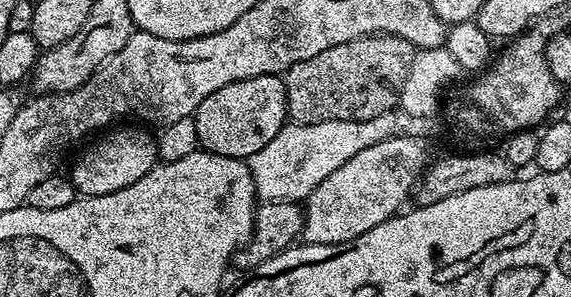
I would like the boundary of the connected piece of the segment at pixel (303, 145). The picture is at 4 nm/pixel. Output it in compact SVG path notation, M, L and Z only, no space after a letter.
M386 111L365 121L288 122L265 149L257 149L250 157L256 196L263 201L306 201L329 173L337 173L337 169L361 153L361 149L369 149L369 145L377 145L377 141L385 141L396 134L395 117L395 111Z

